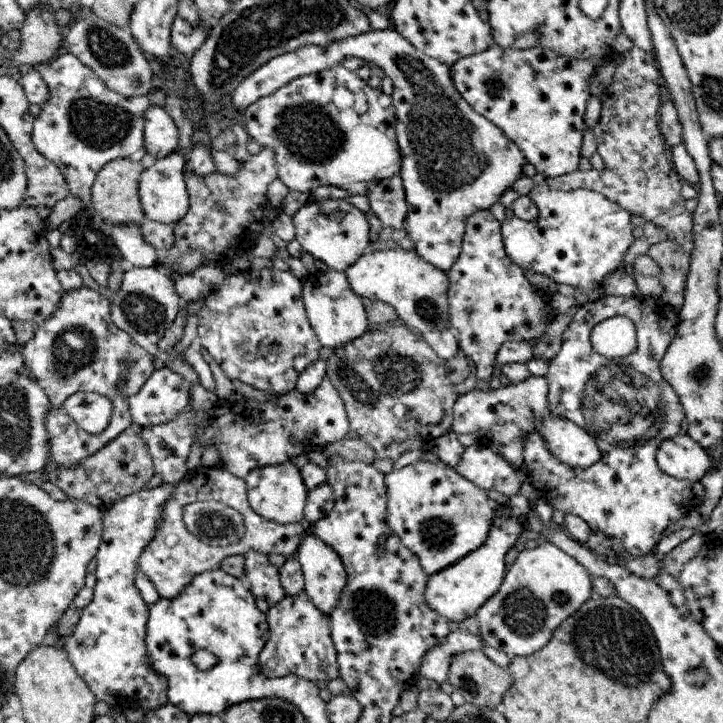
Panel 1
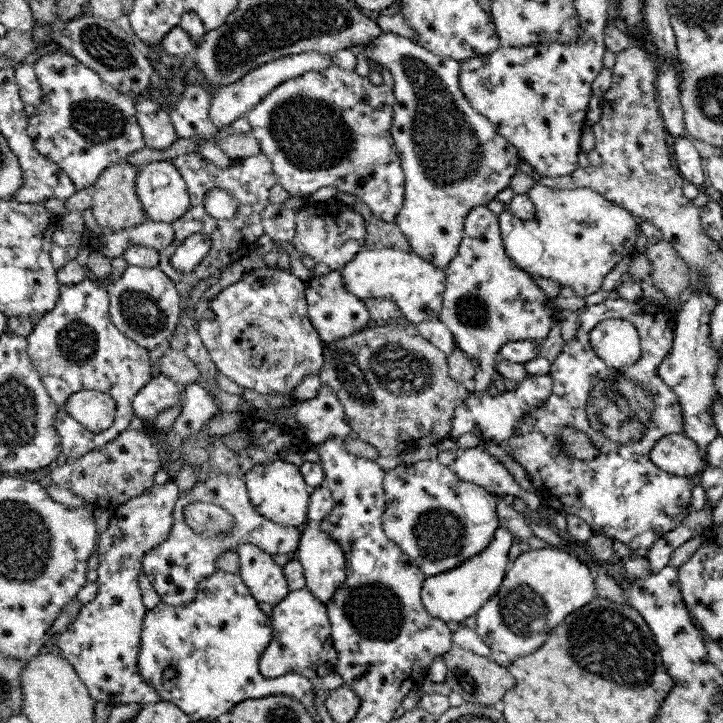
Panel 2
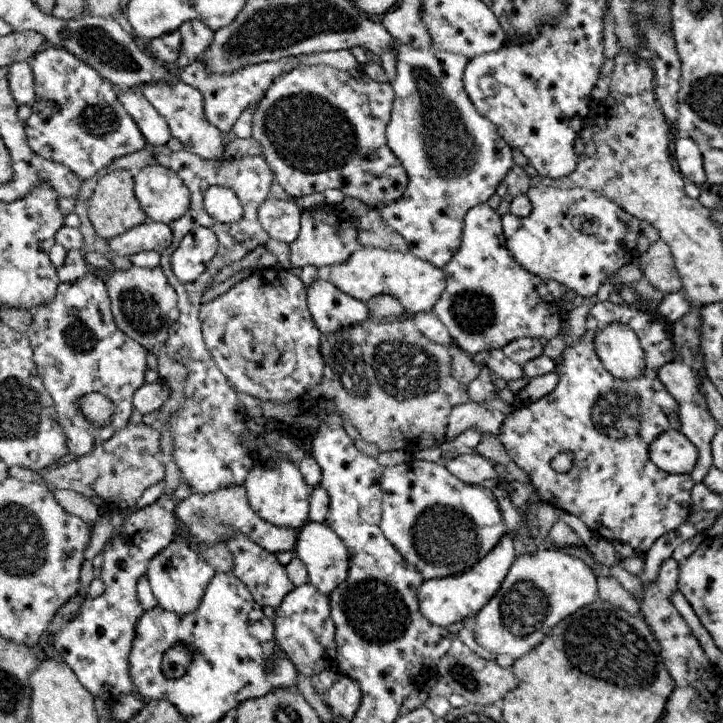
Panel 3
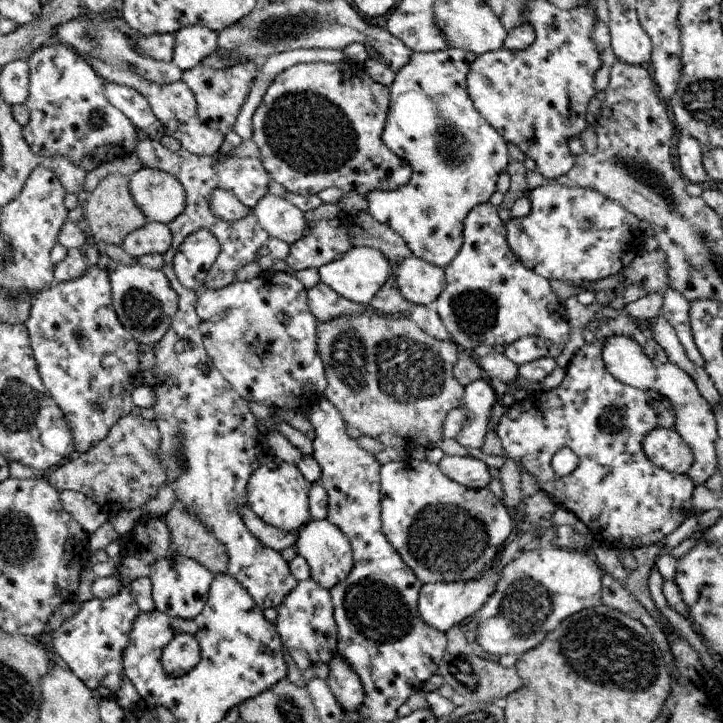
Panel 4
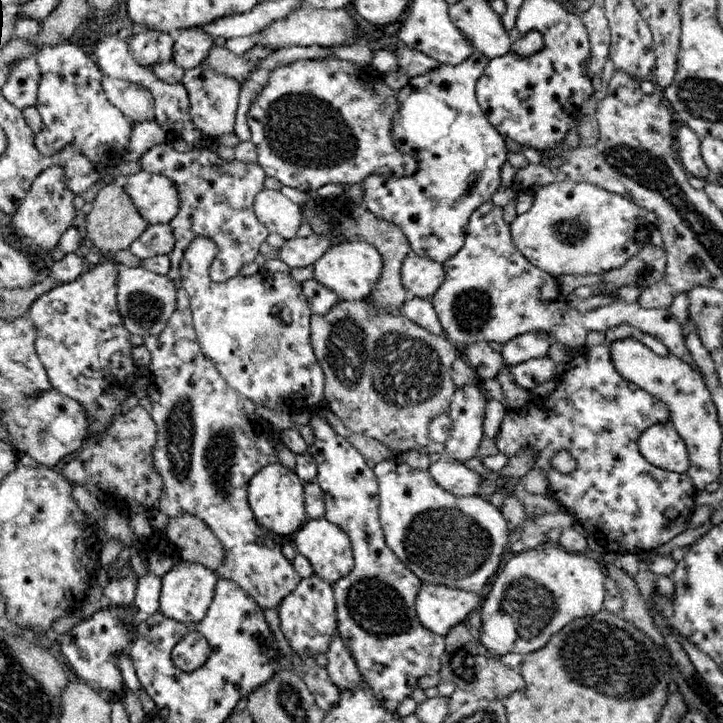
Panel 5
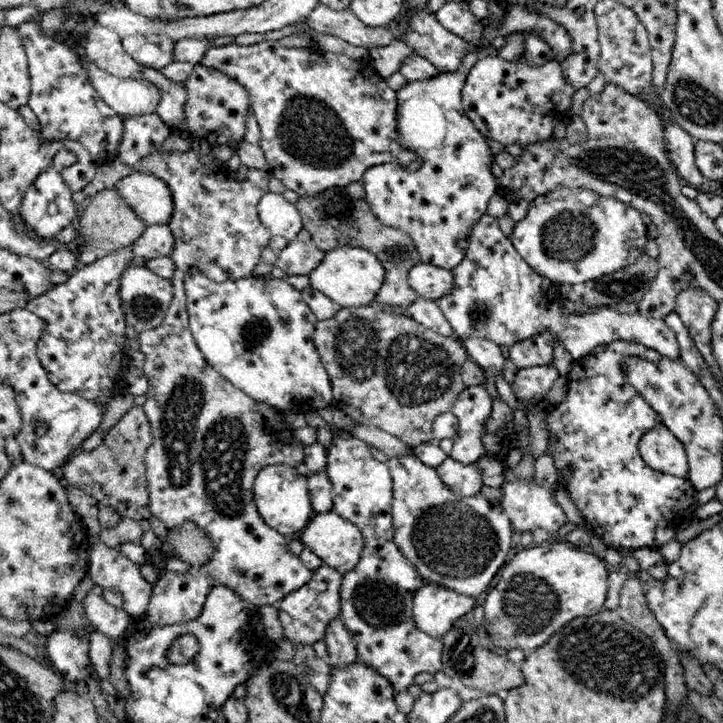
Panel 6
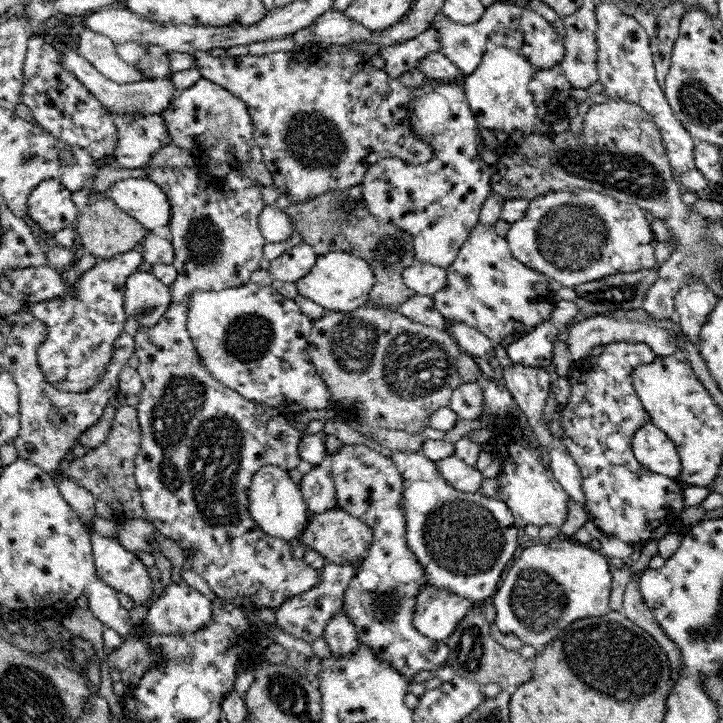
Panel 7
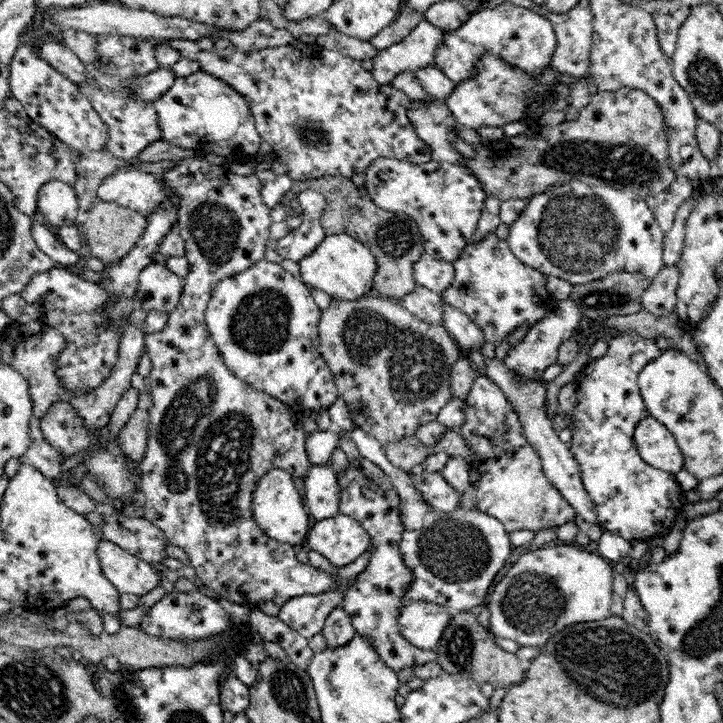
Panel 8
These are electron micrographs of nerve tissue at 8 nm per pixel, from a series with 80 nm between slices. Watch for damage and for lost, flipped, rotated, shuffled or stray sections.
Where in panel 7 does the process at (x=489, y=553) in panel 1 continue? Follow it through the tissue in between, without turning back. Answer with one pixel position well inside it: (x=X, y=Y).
(x=438, y=614)

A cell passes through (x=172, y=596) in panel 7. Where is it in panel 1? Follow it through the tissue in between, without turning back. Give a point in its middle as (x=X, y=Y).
(x=210, y=517)

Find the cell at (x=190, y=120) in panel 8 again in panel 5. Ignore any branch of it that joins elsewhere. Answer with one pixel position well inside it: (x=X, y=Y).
(x=214, y=102)

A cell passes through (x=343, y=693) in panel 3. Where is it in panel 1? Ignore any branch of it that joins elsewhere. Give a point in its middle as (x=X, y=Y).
(x=345, y=711)

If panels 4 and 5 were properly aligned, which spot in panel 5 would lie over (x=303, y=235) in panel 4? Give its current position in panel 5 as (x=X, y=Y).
(x=301, y=231)

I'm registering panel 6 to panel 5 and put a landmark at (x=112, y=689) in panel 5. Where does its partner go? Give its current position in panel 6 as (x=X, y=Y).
(x=96, y=690)

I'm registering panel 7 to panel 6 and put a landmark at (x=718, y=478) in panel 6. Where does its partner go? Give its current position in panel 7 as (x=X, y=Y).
(x=710, y=477)

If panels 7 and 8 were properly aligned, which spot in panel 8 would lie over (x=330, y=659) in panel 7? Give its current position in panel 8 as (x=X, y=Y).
(x=328, y=661)

